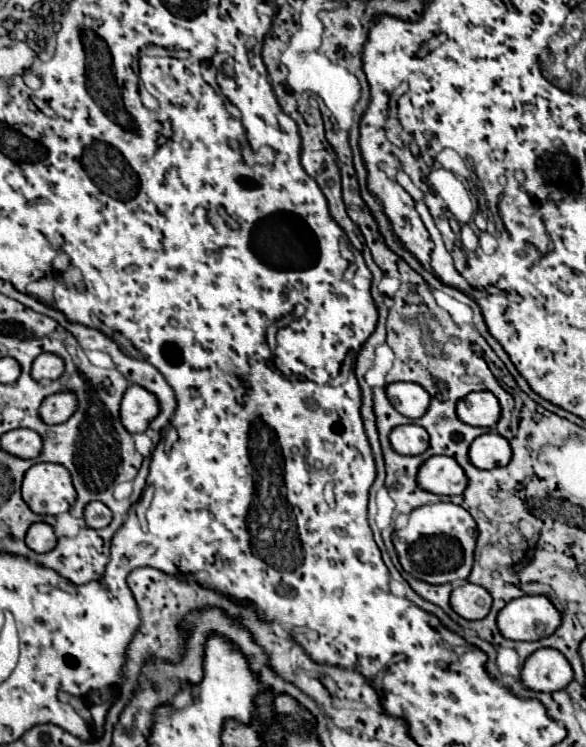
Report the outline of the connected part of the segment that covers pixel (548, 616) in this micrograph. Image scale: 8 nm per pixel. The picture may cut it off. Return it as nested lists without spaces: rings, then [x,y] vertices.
[[[545,596],[511,600],[497,616],[497,628],[507,640],[539,640],[551,636],[559,624],[561,614]]]

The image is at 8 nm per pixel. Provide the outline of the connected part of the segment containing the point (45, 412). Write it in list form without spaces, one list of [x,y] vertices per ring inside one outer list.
[[[59,392],[55,396],[47,396],[39,406],[39,416],[45,424],[61,424],[65,422],[77,408],[77,398],[73,392]]]

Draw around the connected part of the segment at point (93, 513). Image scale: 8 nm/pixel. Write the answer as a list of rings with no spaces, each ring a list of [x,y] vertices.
[[[91,502],[85,508],[83,520],[89,528],[105,528],[111,522],[111,510],[103,502]]]

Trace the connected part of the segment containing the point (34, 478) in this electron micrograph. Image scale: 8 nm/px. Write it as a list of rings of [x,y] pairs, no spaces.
[[[35,464],[23,476],[21,488],[23,502],[35,514],[63,514],[69,512],[75,502],[75,488],[71,484],[69,472],[61,464]]]

